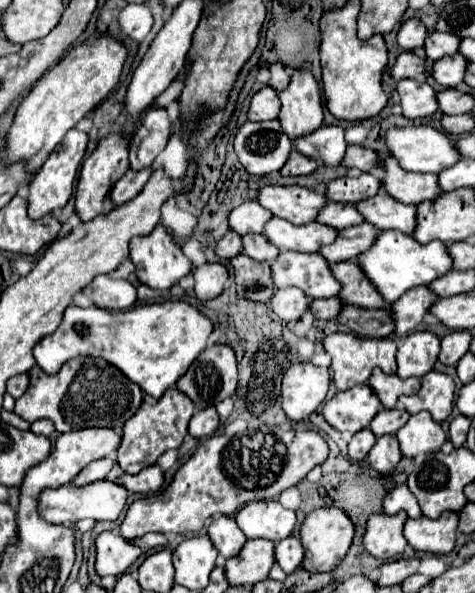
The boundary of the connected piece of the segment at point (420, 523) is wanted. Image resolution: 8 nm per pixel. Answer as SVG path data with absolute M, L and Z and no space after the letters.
M443 512L437 520L431 518L407 518L405 522L405 538L419 552L447 554L455 546L459 514Z

